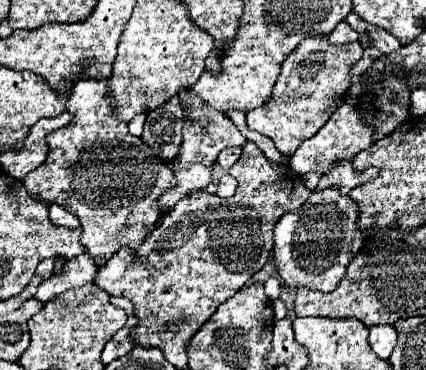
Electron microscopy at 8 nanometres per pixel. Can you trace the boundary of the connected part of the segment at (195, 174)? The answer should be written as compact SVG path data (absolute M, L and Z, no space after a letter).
M173 164L173 170L175 170L175 176L177 176L179 182L177 182L175 188L171 188L169 192L165 192L159 198L159 206L163 210L169 210L171 206L175 206L175 202L179 202L191 190L207 188L207 184L211 182L211 176L213 176L211 168L205 166L205 164L191 164L191 168L187 168L187 170Z

